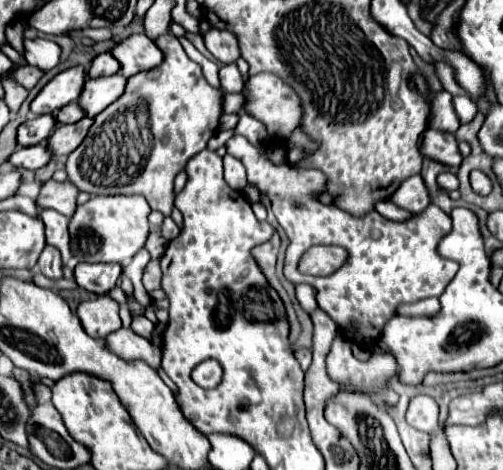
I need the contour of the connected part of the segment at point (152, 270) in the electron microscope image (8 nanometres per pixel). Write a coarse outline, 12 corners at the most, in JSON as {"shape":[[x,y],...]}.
{"shape":[[156,259],[144,269],[142,283],[146,291],[160,289],[160,263]]}

